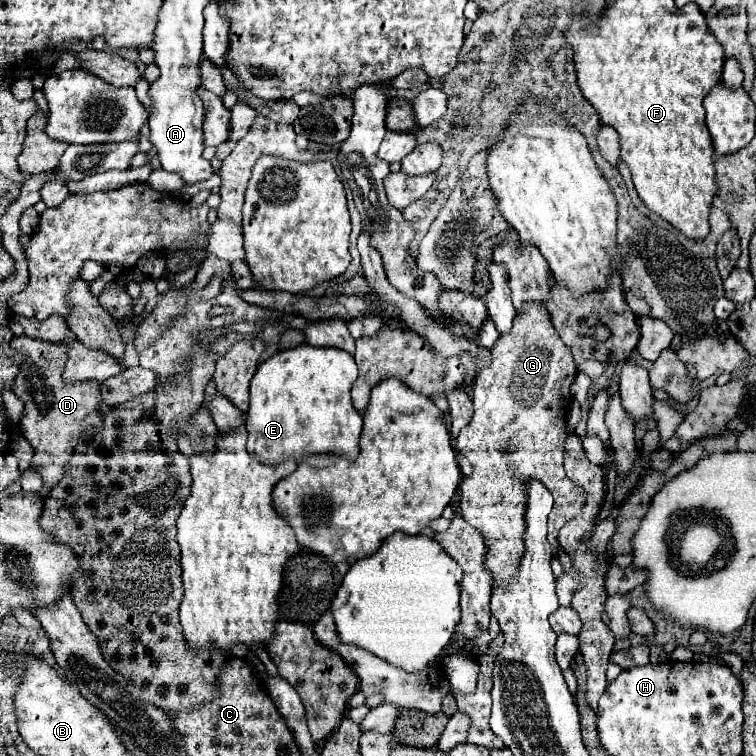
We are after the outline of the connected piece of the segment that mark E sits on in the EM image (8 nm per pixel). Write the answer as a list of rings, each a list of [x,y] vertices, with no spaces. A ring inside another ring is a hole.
[[[301,343],[263,361],[251,379],[251,405],[247,411],[249,455],[267,465],[283,463],[287,457],[299,457],[301,453],[335,453],[353,459],[359,453],[359,437],[363,427],[363,415],[353,409],[349,393],[355,379],[357,365],[353,355],[335,347],[311,347],[309,343]]]

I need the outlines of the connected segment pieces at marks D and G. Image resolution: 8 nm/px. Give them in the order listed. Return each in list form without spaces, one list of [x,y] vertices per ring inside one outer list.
[[[13,337],[11,349],[23,355],[19,365],[19,373],[13,381],[13,393],[25,403],[25,411],[21,415],[21,433],[35,449],[35,461],[31,467],[39,471],[45,485],[41,489],[45,493],[59,483],[65,469],[69,467],[69,457],[75,445],[89,435],[91,427],[101,427],[99,403],[101,403],[101,385],[97,381],[81,381],[81,383],[65,383],[61,379],[65,351],[59,343],[47,343],[31,337]]]
[[[527,301],[527,305],[515,315],[511,333],[499,335],[491,349],[491,363],[481,369],[475,377],[473,385],[473,403],[475,413],[467,427],[461,429],[457,437],[457,449],[469,459],[473,465],[473,475],[463,479],[461,483],[461,515],[467,523],[477,527],[485,543],[489,547],[487,551],[487,569],[493,573],[493,581],[511,577],[517,571],[519,559],[523,555],[523,517],[525,517],[525,489],[523,483],[527,479],[539,479],[555,497],[555,509],[553,509],[553,529],[551,529],[551,549],[553,555],[557,553],[557,533],[561,525],[569,519],[573,519],[581,505],[585,503],[585,495],[579,487],[575,487],[565,471],[563,471],[563,443],[565,443],[565,417],[571,403],[569,387],[577,375],[575,361],[571,357],[571,351],[559,335],[555,333],[555,327],[551,323],[549,311],[545,305],[539,305],[539,301]]]

